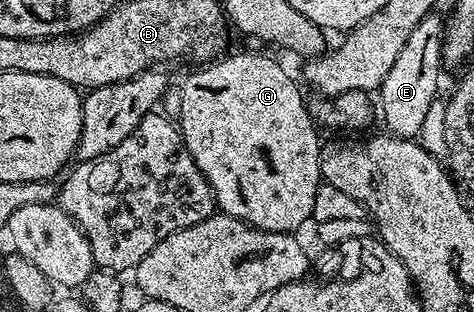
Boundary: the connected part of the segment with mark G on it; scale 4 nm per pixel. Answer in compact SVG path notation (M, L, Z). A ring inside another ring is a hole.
M265 53L243 54L227 54L217 61L207 62L183 81L182 140L210 183L221 214L236 217L259 231L293 233L304 220L311 218L313 202L316 201L320 184L319 128L307 104L306 107L302 104L297 85L276 60L269 59Z

